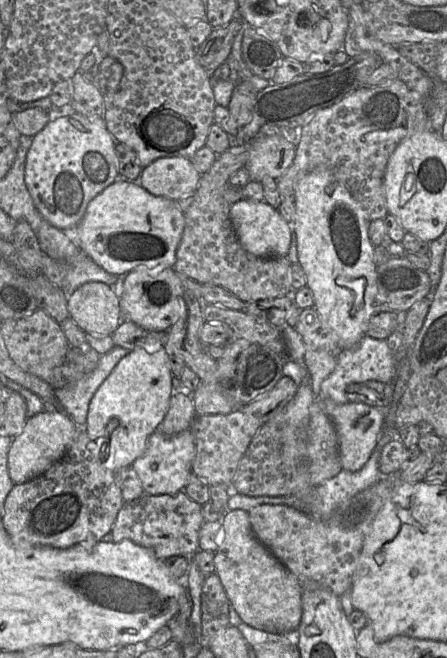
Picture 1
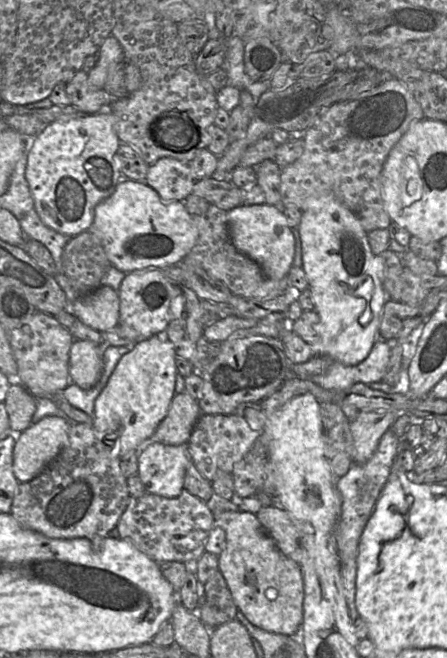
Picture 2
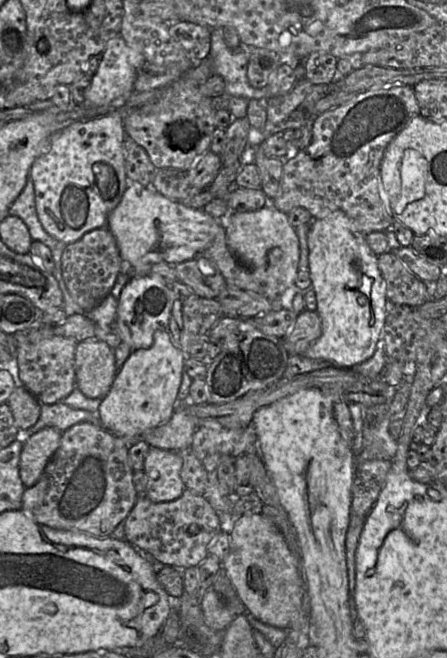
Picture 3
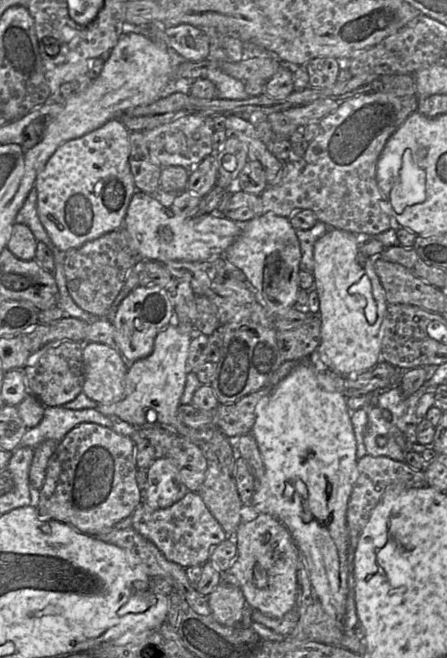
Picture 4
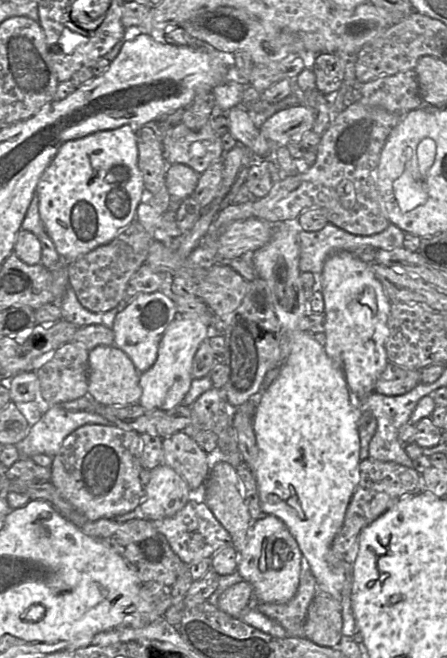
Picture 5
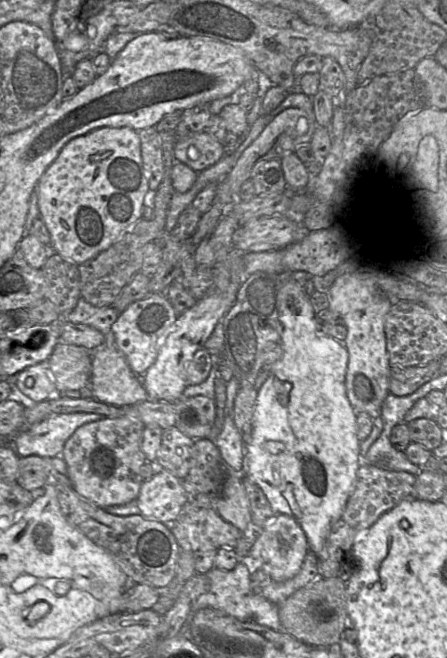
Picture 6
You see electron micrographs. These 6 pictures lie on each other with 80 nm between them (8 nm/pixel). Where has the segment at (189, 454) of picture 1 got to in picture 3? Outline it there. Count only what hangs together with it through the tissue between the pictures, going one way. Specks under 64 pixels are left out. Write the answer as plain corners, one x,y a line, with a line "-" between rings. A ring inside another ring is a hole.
150,447
144,460
144,473
147,484
143,494
154,503
169,502
178,499
185,490
181,478
182,457
177,451

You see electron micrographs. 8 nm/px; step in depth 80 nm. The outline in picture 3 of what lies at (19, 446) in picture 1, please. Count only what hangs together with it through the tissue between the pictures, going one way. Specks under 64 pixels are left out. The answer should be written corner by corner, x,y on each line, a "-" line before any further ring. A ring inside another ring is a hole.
44,427
31,435
20,454
19,475
26,488
40,478
46,464
60,445
62,432
54,427

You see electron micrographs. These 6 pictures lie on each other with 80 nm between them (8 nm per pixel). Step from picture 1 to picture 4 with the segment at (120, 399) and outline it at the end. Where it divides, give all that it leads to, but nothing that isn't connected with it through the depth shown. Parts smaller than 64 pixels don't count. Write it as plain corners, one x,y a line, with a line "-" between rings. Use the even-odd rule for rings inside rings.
169,324
162,329
155,338
154,348
151,354
146,358
139,359
129,365
124,379
123,399
111,405
99,404
97,410
105,416
117,417
134,427
162,427
171,430
197,445
199,445
199,442
201,441
211,442
210,433
185,426
177,419
177,410
181,405
180,399
186,383
187,358
191,339
192,337
189,334
182,333
175,325

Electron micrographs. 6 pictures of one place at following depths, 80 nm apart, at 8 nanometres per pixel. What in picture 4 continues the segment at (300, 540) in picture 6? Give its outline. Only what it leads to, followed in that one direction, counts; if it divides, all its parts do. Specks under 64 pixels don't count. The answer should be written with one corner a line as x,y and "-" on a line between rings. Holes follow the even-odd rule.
262,513
249,522
242,522
233,539
237,556
228,572
235,577
247,604
273,618
291,611
297,597
298,547
287,528
273,516

